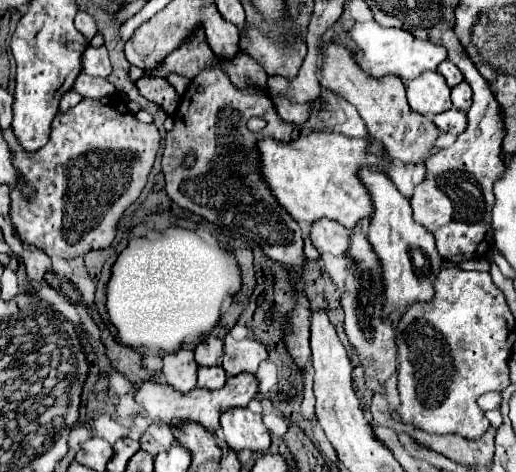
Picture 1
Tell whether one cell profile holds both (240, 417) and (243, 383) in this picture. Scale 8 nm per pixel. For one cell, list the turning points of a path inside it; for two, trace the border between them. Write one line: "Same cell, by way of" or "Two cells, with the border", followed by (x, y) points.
Two cells, with the border (221, 428), (220, 418), (222, 417), (222, 414), (226, 412), (226, 410), (231, 410), (232, 408), (246, 407)

